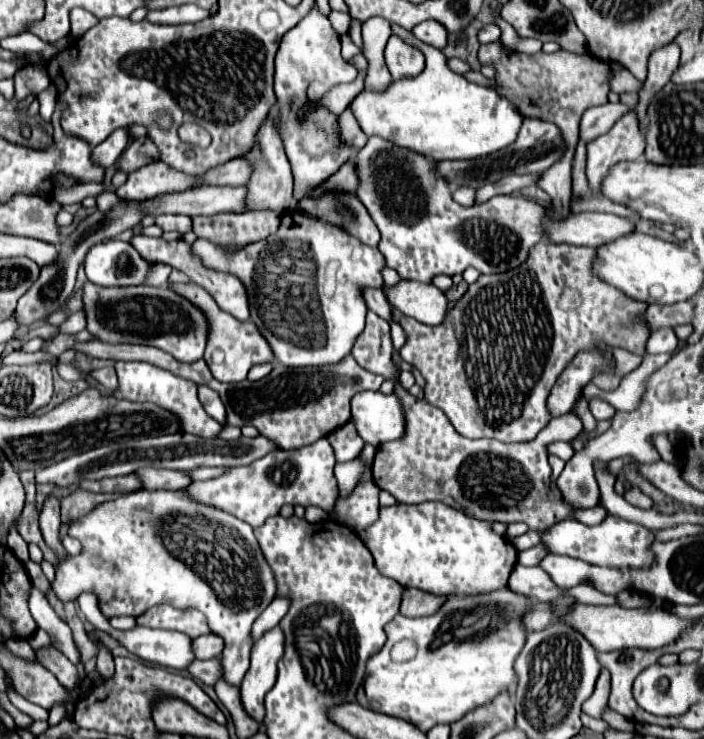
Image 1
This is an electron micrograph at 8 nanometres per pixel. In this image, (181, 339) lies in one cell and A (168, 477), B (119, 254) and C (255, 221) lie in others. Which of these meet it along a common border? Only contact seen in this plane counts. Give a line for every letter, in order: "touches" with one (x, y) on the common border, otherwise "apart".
A: apart
B: touches (114, 285)
C: apart

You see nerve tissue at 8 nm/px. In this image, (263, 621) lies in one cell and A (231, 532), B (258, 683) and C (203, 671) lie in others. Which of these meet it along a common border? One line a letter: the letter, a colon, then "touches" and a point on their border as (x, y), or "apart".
A: touches (258, 616)
B: touches (266, 631)
C: apart

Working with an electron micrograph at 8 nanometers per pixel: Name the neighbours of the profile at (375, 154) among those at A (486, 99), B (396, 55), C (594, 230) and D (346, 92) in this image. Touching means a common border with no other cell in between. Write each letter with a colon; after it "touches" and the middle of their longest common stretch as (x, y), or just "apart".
A: touches (405, 147)
B: apart
C: touches (542, 224)
D: apart

